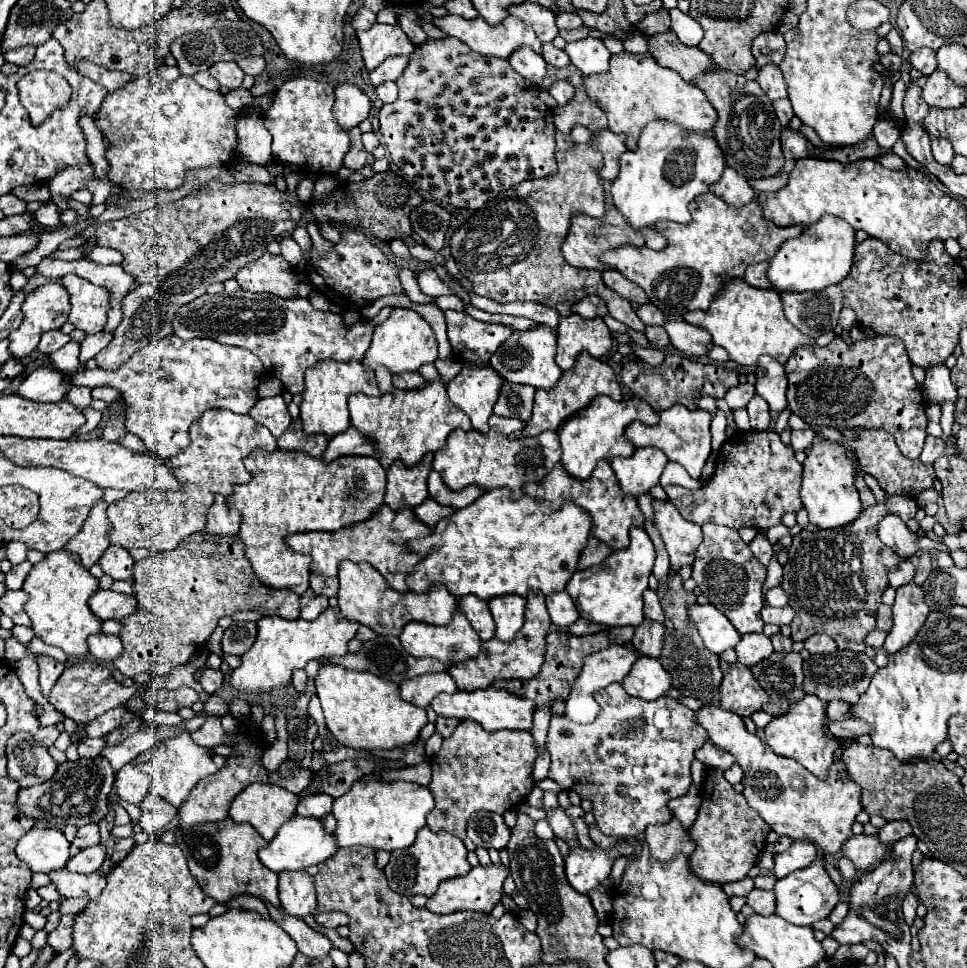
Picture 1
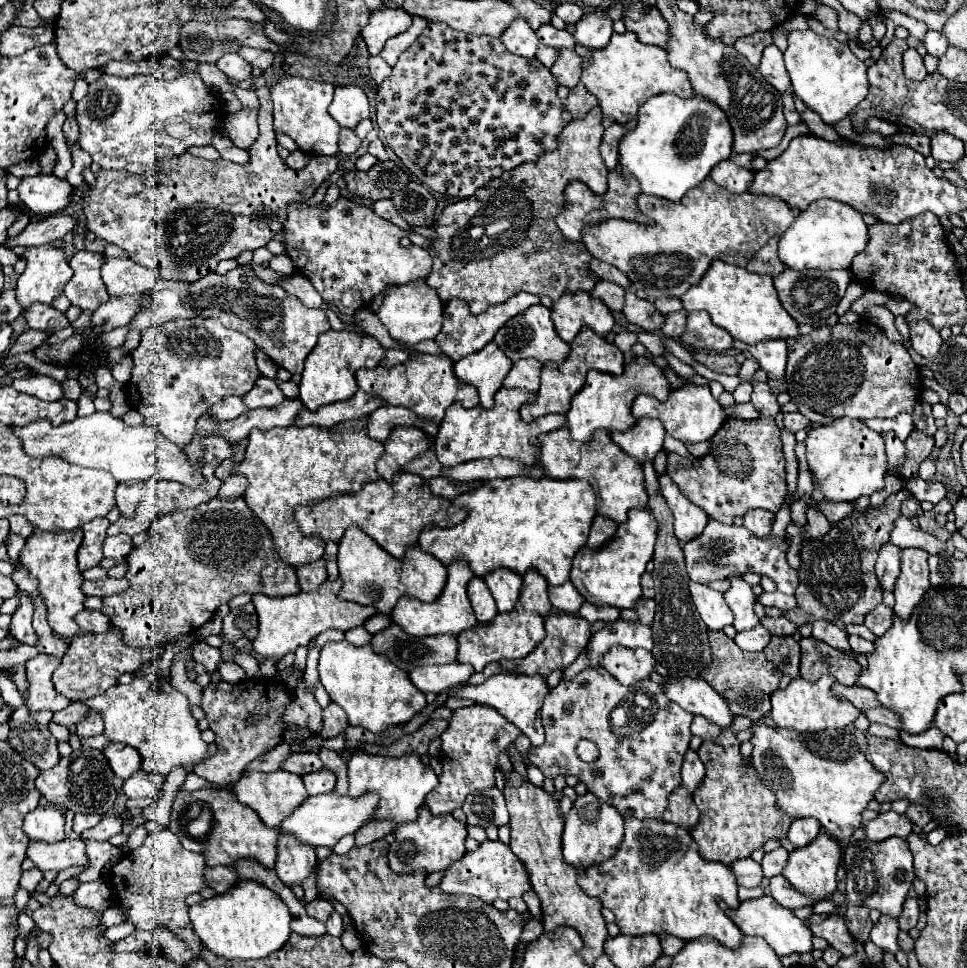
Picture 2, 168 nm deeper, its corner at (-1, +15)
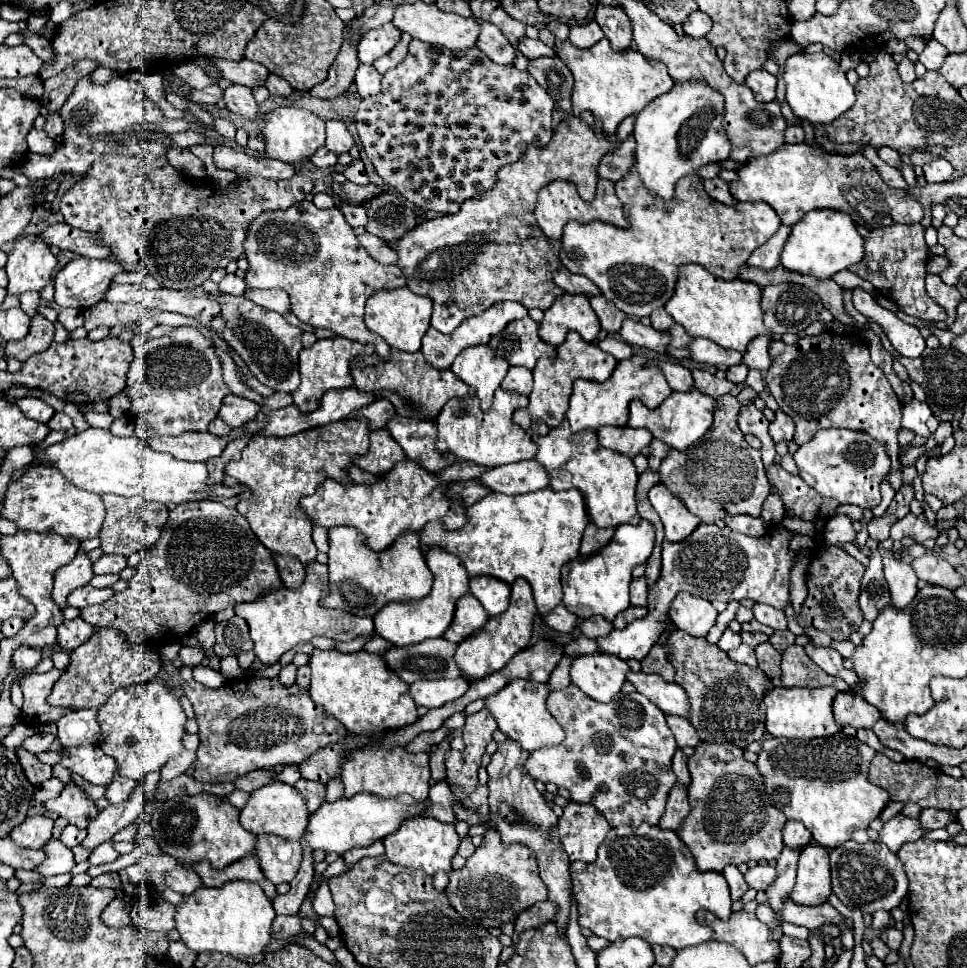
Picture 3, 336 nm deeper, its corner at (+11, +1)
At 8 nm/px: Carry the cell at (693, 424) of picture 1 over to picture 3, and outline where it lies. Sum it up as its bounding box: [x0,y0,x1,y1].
[628,388,716,450]

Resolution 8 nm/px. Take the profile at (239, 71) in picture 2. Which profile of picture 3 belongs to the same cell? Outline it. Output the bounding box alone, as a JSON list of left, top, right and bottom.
[224,84,260,120]

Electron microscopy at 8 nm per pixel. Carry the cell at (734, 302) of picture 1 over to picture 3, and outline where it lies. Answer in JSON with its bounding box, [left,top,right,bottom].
[666,264,766,352]

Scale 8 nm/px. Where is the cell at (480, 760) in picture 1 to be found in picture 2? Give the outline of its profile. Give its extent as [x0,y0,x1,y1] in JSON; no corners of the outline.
[426,704,522,816]

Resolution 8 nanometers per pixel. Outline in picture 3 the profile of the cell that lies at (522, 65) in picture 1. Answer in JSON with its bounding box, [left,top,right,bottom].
[476,20,516,64]

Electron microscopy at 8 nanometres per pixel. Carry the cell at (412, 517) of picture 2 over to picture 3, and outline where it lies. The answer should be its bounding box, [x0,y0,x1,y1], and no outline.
[302,460,458,552]

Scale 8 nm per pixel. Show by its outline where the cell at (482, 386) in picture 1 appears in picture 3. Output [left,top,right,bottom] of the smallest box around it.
[450,344,510,410]

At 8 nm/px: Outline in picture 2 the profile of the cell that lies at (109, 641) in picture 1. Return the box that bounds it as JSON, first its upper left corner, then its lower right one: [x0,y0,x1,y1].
[76,610,110,634]

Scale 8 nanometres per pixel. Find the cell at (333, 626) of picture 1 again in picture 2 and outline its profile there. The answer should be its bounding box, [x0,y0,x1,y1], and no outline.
[252,580,376,660]

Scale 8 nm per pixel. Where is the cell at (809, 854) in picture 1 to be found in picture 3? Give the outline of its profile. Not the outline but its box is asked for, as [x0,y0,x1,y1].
[784,820,812,848]

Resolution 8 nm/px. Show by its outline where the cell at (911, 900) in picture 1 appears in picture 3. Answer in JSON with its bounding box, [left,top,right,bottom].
[880,928,902,950]

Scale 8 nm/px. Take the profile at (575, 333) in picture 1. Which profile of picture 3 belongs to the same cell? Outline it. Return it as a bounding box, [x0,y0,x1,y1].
[538,294,600,346]

